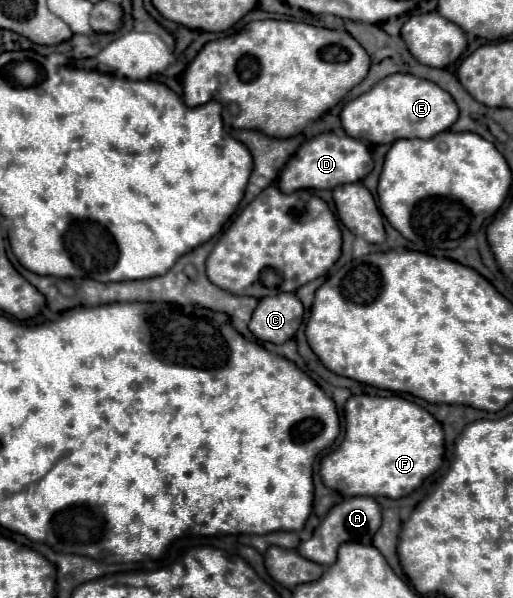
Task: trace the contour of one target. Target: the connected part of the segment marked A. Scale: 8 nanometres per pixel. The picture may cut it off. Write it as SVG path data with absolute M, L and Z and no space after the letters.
M346 498L344 502L336 504L328 512L328 516L322 520L322 524L314 530L314 536L306 542L300 542L296 550L300 556L304 556L316 564L330 566L332 562L336 562L336 550L340 548L340 544L344 544L344 542L372 544L372 538L378 532L380 524L382 524L382 510L374 498Z

